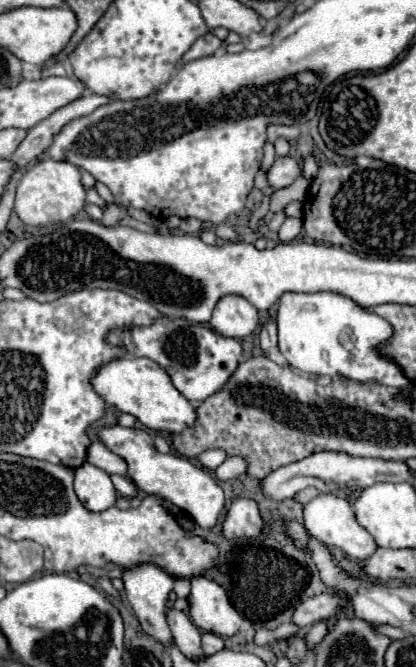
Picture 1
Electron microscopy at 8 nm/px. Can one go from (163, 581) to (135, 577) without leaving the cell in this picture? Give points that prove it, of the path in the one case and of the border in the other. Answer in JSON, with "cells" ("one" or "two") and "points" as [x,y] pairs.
{"cells":"one","points":[[149,576]]}

